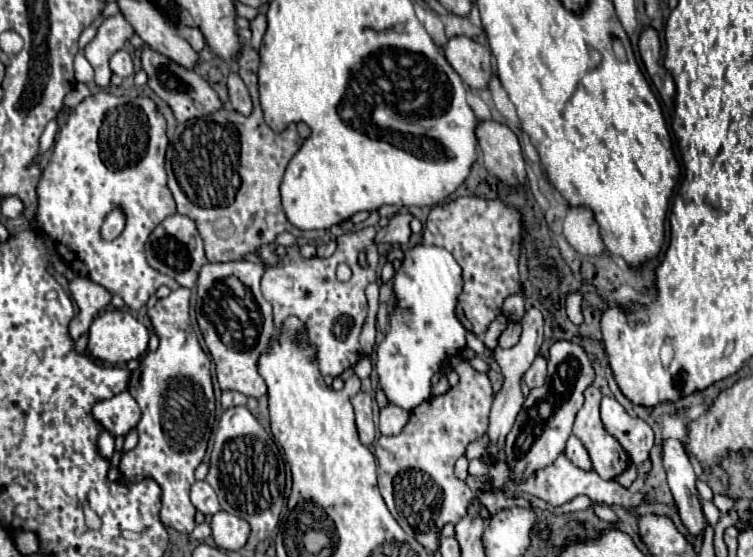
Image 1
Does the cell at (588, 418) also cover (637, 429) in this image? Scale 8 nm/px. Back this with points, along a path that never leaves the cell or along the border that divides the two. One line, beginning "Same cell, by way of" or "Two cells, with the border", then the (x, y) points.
Two cells, with the border (605, 393), (599, 411), (602, 424), (606, 432), (611, 434), (628, 453), (631, 463)

